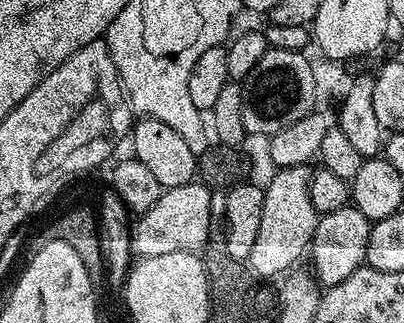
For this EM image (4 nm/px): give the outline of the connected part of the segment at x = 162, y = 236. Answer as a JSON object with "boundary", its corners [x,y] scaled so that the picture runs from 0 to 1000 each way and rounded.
{"boundary":[[[493,557],[408,585],[371,653],[344,663],[327,697],[327,780],[339,799],[421,789],[431,777],[470,783],[515,746],[525,709],[525,598]]]}

